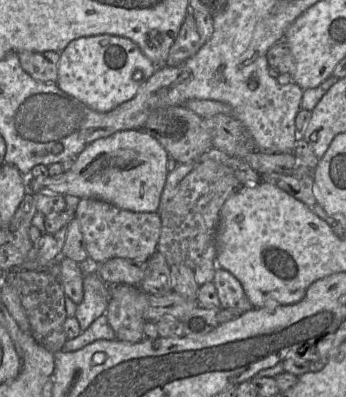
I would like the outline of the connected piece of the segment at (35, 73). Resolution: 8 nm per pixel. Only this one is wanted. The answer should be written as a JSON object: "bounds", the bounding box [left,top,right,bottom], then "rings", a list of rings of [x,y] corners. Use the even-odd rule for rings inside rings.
{"bounds":[18,52,60,84],"rings":[[[18,52],[21,67],[33,79],[45,84],[57,84],[60,52]]]}

